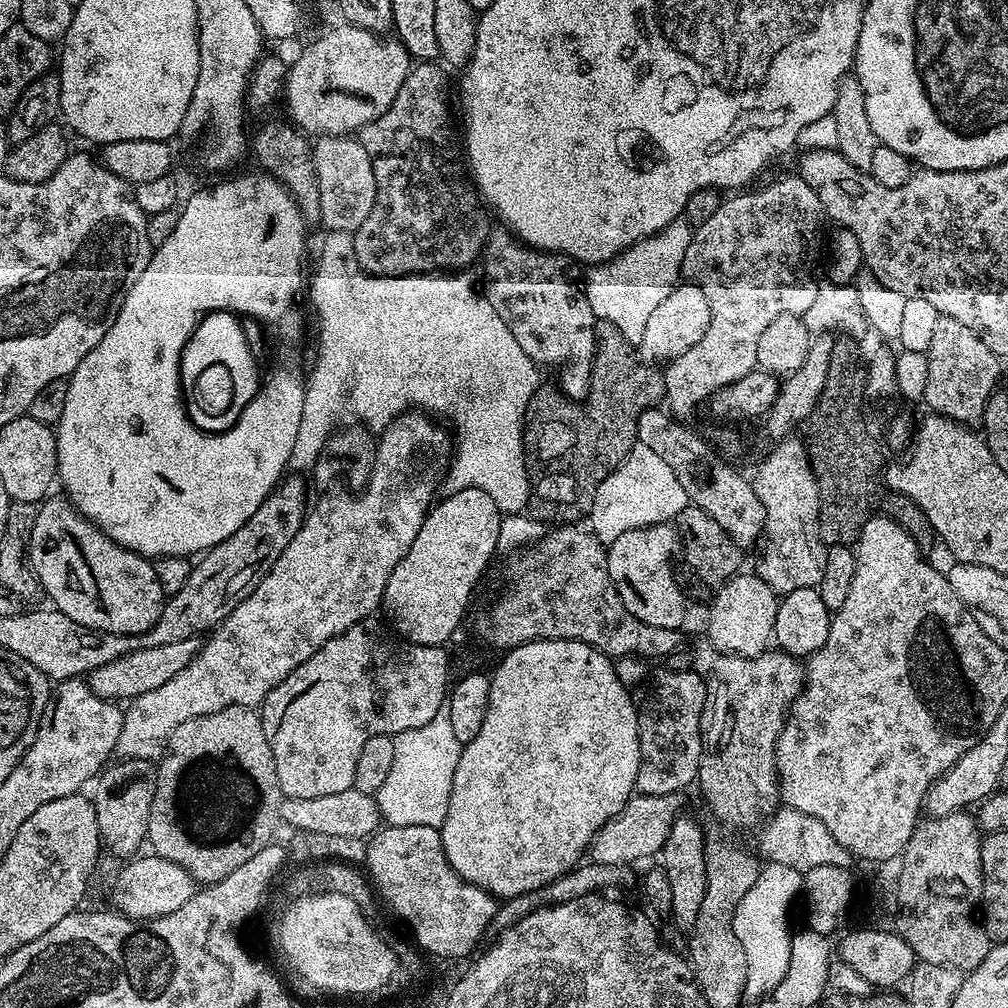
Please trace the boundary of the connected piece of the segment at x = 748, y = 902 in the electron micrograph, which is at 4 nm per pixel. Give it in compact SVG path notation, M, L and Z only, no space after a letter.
M771 862L765 863L760 869L756 881L738 906L734 914L734 930L742 950L746 954L748 967L748 985L744 988L745 997L763 998L784 981L790 966L792 936L788 932L787 918L788 903L792 895L799 893L802 888L802 874L797 868L782 866Z

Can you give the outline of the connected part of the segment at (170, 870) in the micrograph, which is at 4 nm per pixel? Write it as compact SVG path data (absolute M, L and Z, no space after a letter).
M155 854L144 855L137 855L125 863L128 865L117 878L116 889L112 892L115 911L137 922L147 922L166 914L174 914L174 910L182 910L182 906L186 906L186 902L190 902L198 890L197 881L186 870L182 870L182 866Z

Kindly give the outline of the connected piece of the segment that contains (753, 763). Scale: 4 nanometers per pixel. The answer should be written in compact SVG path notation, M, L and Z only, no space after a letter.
M711 642L703 643L693 646L690 668L704 680L707 698L718 696L714 682L724 682L724 686L728 686L736 710L726 712L736 712L738 736L730 738L732 744L720 752L708 768L700 768L698 787L709 810L722 823L733 824L736 828L759 825L778 807L780 782L776 774L776 743L802 687L802 664L797 657L779 650L769 650L760 656L731 656L719 652Z

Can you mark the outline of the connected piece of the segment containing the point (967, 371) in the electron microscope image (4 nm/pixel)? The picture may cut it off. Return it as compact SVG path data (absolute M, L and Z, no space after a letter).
M949 316L938 318L927 356L929 377L926 378L923 403L928 403L937 416L957 420L965 426L979 425L984 419L986 402L999 385L996 383L1000 380L1001 357L993 354L990 346L986 346L970 326Z

